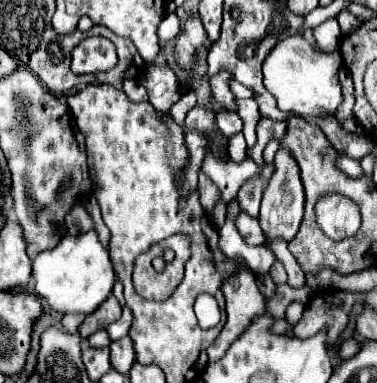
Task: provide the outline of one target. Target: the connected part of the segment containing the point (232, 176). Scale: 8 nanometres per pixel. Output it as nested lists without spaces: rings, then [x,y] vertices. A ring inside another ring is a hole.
[[[206,154],[201,170],[219,186],[221,190],[221,200],[227,206],[229,200],[233,200],[239,192],[239,188],[245,184],[245,180],[261,176],[263,180],[269,180],[273,174],[273,164],[263,164],[257,166],[251,158],[245,158],[241,164],[235,162],[218,162],[217,159],[210,154]]]

